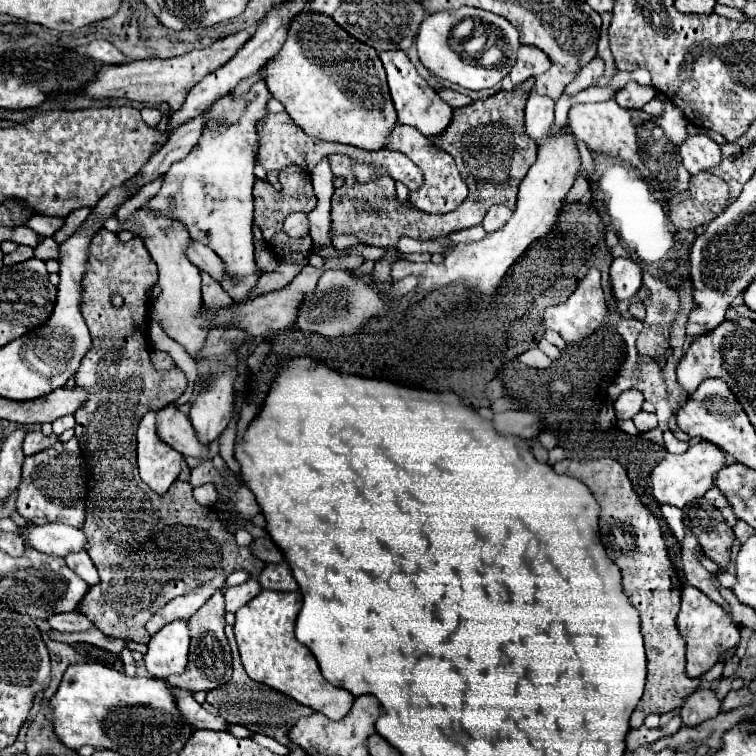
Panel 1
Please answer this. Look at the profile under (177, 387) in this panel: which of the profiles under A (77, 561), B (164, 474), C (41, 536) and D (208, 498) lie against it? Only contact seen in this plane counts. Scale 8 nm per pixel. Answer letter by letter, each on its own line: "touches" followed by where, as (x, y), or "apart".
A: touches (94, 566)
B: touches (137, 464)
C: touches (86, 538)
D: touches (197, 501)

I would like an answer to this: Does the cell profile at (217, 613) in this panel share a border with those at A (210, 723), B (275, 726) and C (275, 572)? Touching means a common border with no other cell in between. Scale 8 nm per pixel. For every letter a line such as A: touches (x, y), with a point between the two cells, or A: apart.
A: touches (184, 690)
B: touches (232, 661)
C: apart

